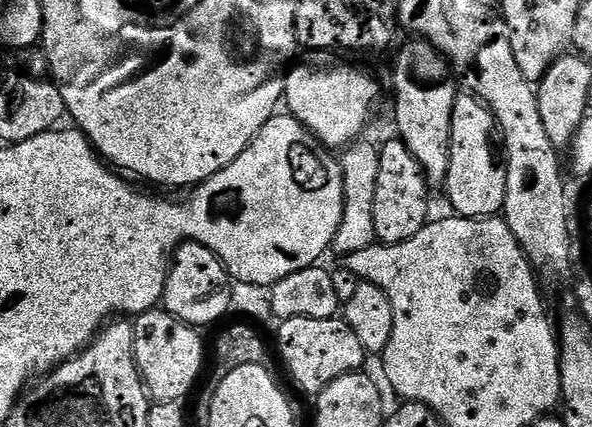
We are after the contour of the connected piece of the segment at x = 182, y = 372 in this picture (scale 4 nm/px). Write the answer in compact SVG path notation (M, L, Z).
M164 307L148 309L146 313L138 313L135 317L133 334L135 335L135 351L133 358L154 402L184 402L185 396L193 389L197 376L201 373L201 364L207 361L207 345L201 342L196 328L171 315Z

